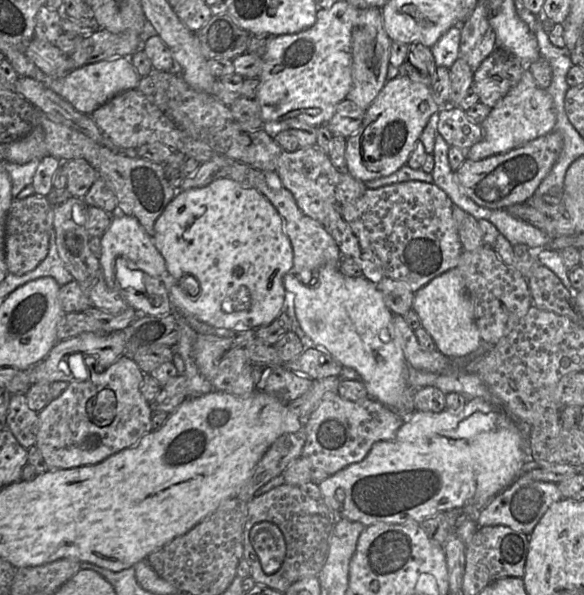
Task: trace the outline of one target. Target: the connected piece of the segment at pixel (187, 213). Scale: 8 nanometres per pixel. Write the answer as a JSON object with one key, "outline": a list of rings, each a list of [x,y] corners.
{"outline":[[[226,177],[217,179],[202,188],[177,191],[174,198],[168,203],[155,222],[154,244],[165,260],[168,273],[177,281],[177,283],[170,288],[172,307],[175,307],[177,310],[187,312],[212,327],[234,330],[250,330],[267,326],[283,312],[287,292],[283,284],[283,278],[287,273],[291,272],[293,268],[293,247],[285,232],[280,214],[269,199],[258,190],[244,187],[230,177]]]}

